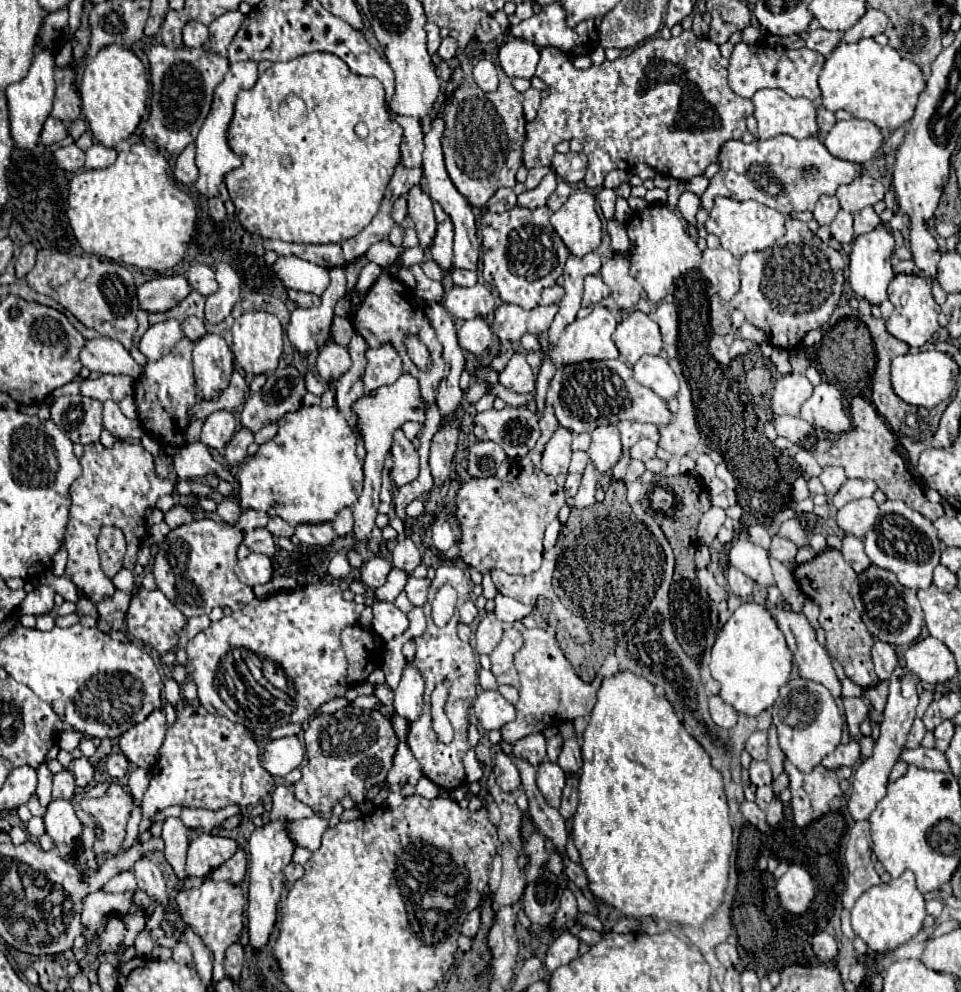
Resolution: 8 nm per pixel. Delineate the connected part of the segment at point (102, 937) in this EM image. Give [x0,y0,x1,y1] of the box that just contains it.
[98,918,126,952]

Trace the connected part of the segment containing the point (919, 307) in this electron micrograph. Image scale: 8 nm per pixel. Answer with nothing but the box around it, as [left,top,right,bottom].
[886,274,940,346]

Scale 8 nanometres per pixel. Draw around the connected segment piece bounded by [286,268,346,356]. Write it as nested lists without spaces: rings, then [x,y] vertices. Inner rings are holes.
[[[332,268],[330,276],[332,284],[324,292],[322,304],[318,308],[296,308],[286,328],[288,340],[302,356],[308,356],[310,352],[318,350],[324,336],[326,340],[330,338],[334,306],[346,294],[346,270]]]

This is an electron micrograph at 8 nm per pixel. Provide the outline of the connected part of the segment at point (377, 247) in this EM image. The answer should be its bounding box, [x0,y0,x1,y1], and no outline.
[366,240,404,268]

